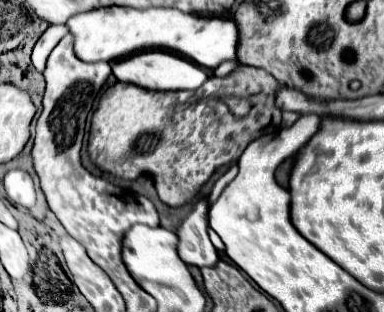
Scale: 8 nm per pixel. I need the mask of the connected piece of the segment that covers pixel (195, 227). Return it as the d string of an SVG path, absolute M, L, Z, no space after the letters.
M203 195L191 215L177 229L179 245L177 253L187 265L213 267L219 261L219 253L209 239L209 195Z

